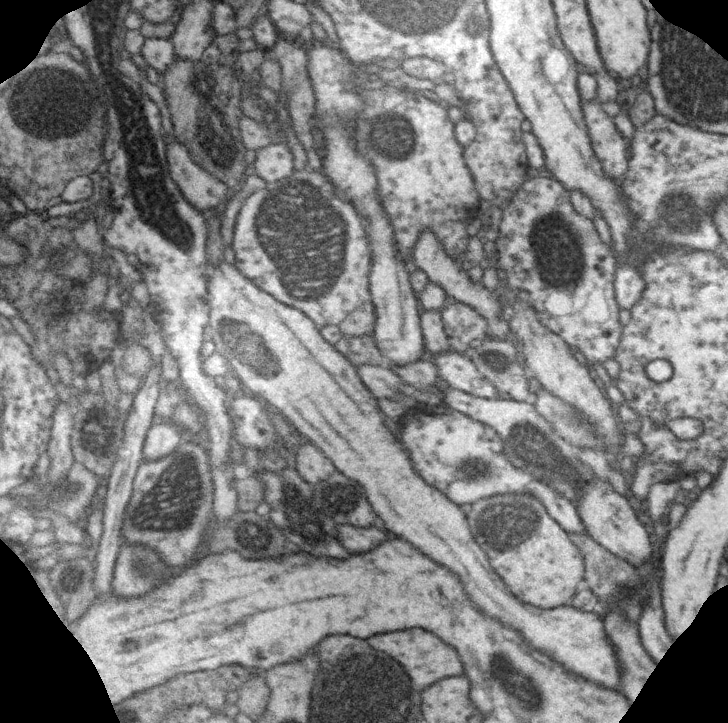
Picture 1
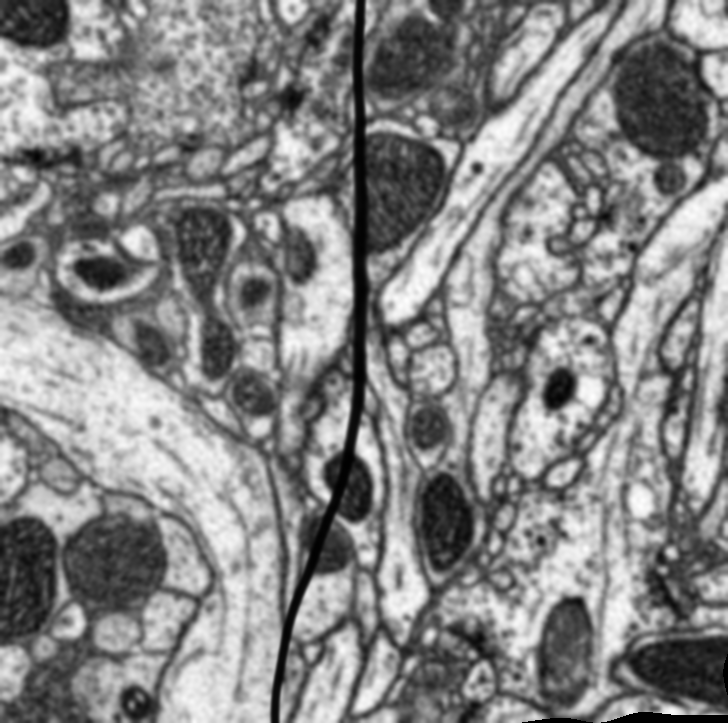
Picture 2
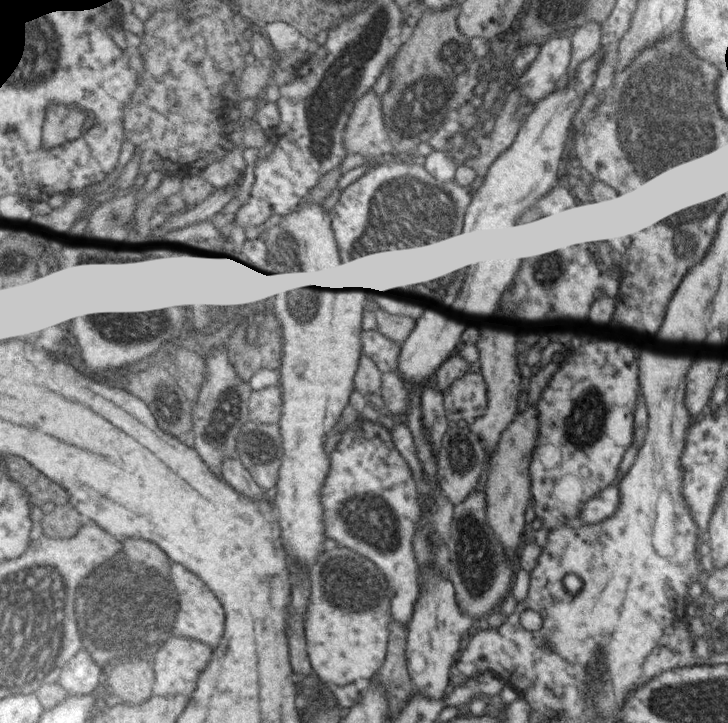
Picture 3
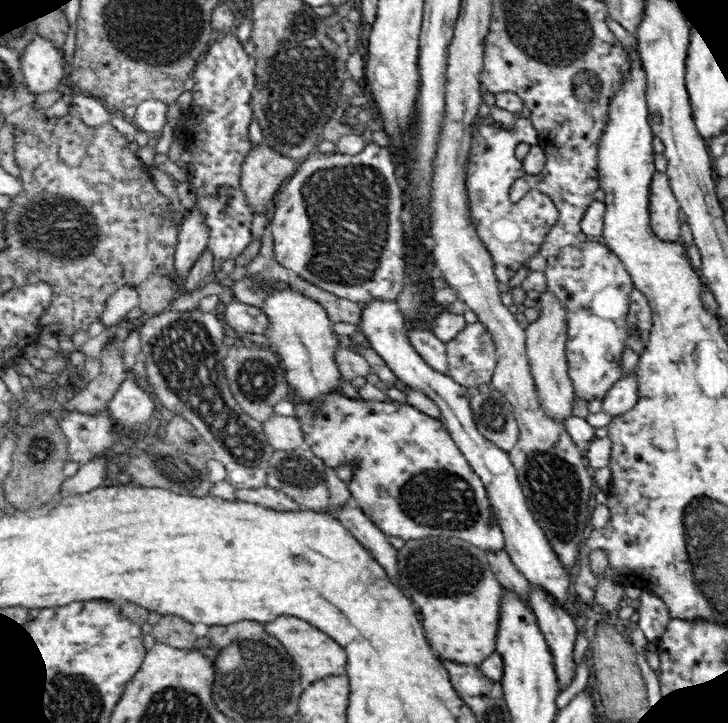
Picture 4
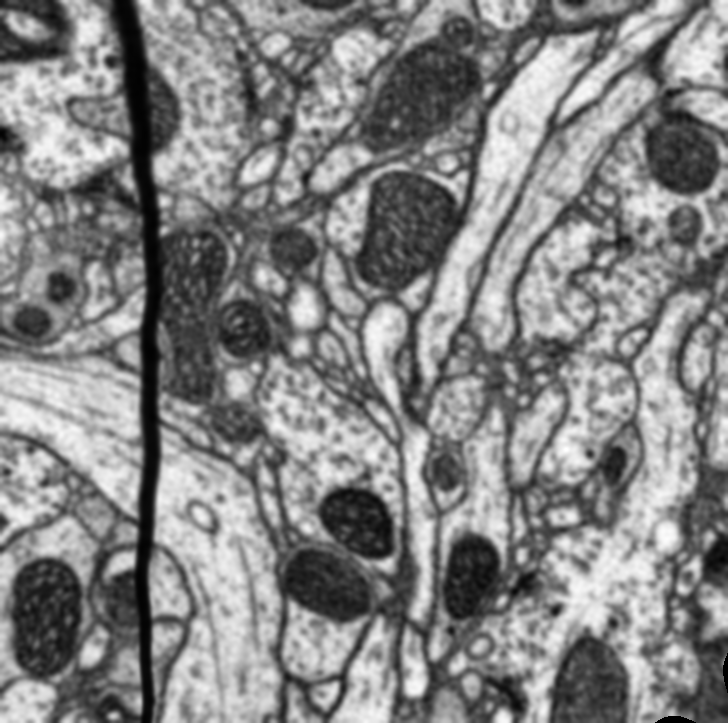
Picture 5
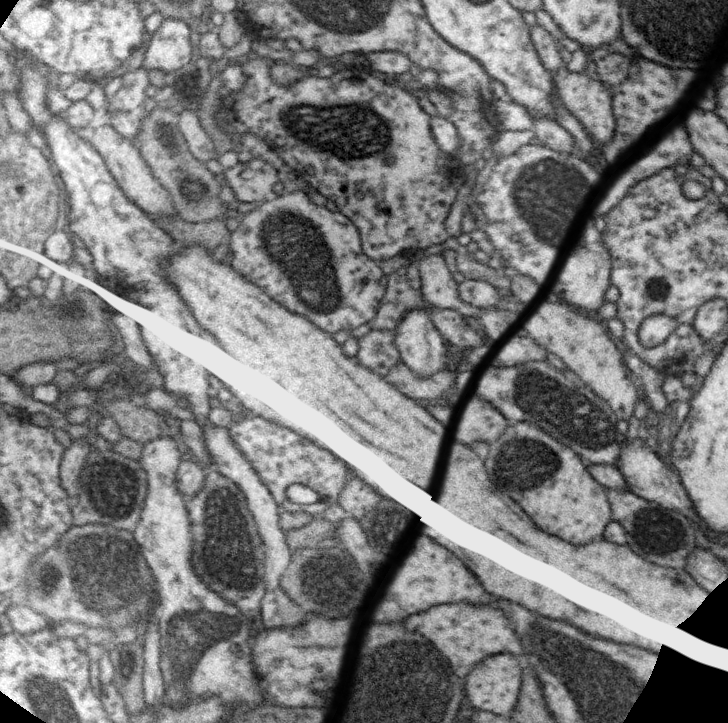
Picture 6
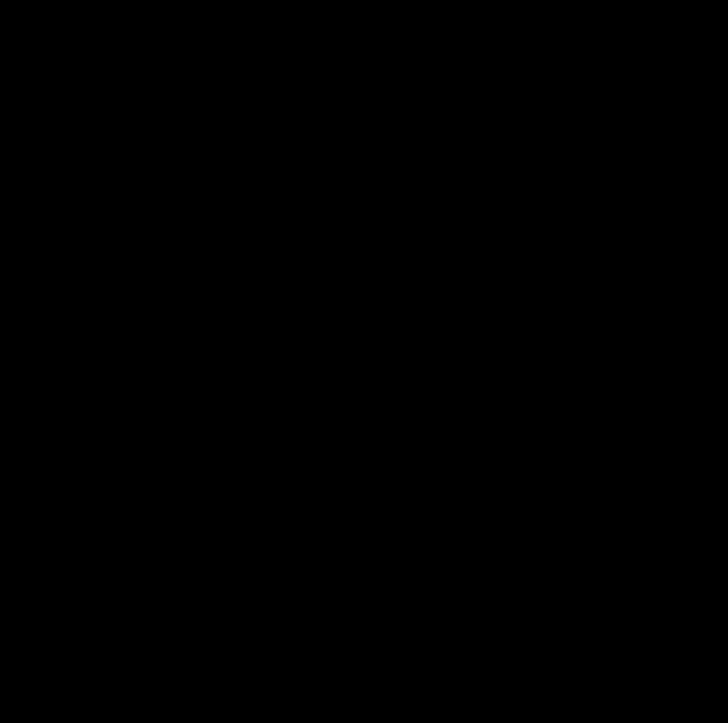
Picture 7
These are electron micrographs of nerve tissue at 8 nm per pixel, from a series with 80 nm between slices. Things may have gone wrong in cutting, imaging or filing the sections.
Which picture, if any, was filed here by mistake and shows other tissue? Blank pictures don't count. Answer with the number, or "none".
none

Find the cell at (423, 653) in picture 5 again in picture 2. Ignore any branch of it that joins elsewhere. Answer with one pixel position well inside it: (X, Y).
(384, 664)

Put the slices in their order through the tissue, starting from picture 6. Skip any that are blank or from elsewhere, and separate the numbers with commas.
6, 1, 3, 2, 4, 5

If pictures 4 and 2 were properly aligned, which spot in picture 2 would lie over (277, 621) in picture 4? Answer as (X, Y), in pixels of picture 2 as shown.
(164, 514)

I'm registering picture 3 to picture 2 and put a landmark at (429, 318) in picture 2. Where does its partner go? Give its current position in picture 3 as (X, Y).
(466, 346)

